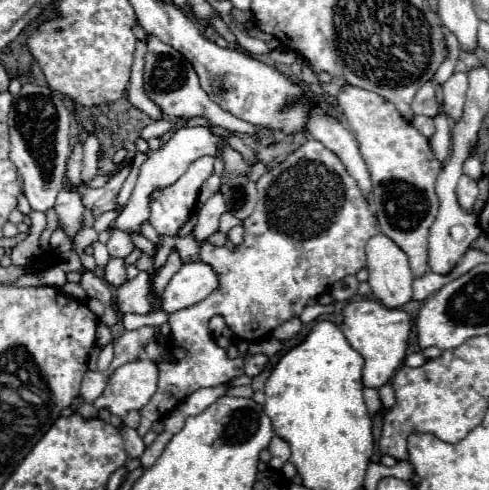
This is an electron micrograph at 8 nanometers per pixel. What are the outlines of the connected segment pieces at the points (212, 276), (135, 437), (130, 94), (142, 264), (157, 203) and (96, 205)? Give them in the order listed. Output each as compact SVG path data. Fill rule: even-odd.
M201 260L183 264L163 292L161 298L163 310L171 314L187 306L193 306L203 298L207 298L217 286L219 286L219 276L209 264Z
M127 426L121 428L121 434L123 434L123 440L125 440L127 456L129 458L139 458L143 454L143 450L145 450L145 444L143 444L141 436L133 428L127 428Z
M137 42L137 50L135 50L135 62L133 62L133 72L131 72L131 82L129 82L129 90L127 90L127 98L129 102L143 110L145 114L149 114L155 120L161 120L161 110L149 100L149 96L143 90L143 64L145 64L145 52L147 46L145 42Z
M141 254L135 262L135 268L137 270L145 270L149 276L155 274L155 258L153 256L147 256L147 254Z
M199 158L197 162L193 162L187 172L171 186L165 186L161 190L153 190L153 194L149 196L149 222L153 224L153 228L157 230L157 234L161 236L177 236L177 232L183 228L183 224L187 222L187 218L193 214L195 204L197 204L197 196L199 196L199 188L203 186L203 182L213 174L213 160L215 158Z
M123 166L105 186L93 190L93 188L87 188L85 184L79 188L79 192L83 194L83 205L86 208L91 208L95 216L107 212L107 210L113 210L115 208L115 200L117 200L117 194L121 190L121 184L125 182L127 174L129 174L131 166Z

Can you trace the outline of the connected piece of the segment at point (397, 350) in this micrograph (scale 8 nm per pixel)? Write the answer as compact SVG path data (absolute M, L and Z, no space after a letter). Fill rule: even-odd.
M353 300L343 308L341 330L349 340L351 348L355 348L363 358L363 384L367 388L381 388L391 380L395 370L405 360L407 338L411 334L411 318L401 308L385 308L377 300Z

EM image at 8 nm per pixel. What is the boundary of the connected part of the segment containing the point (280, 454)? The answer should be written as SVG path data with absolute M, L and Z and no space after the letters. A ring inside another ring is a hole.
M273 436L271 444L269 444L269 452L271 452L271 462L269 466L279 470L287 460L289 460L289 444L285 440L281 440L279 436Z

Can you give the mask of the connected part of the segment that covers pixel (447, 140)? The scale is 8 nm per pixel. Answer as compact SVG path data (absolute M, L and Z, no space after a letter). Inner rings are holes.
M445 114L435 116L435 134L431 136L431 148L437 156L437 160L441 164L445 164L447 156L449 156L449 148L451 148L451 126L449 126L449 118Z

